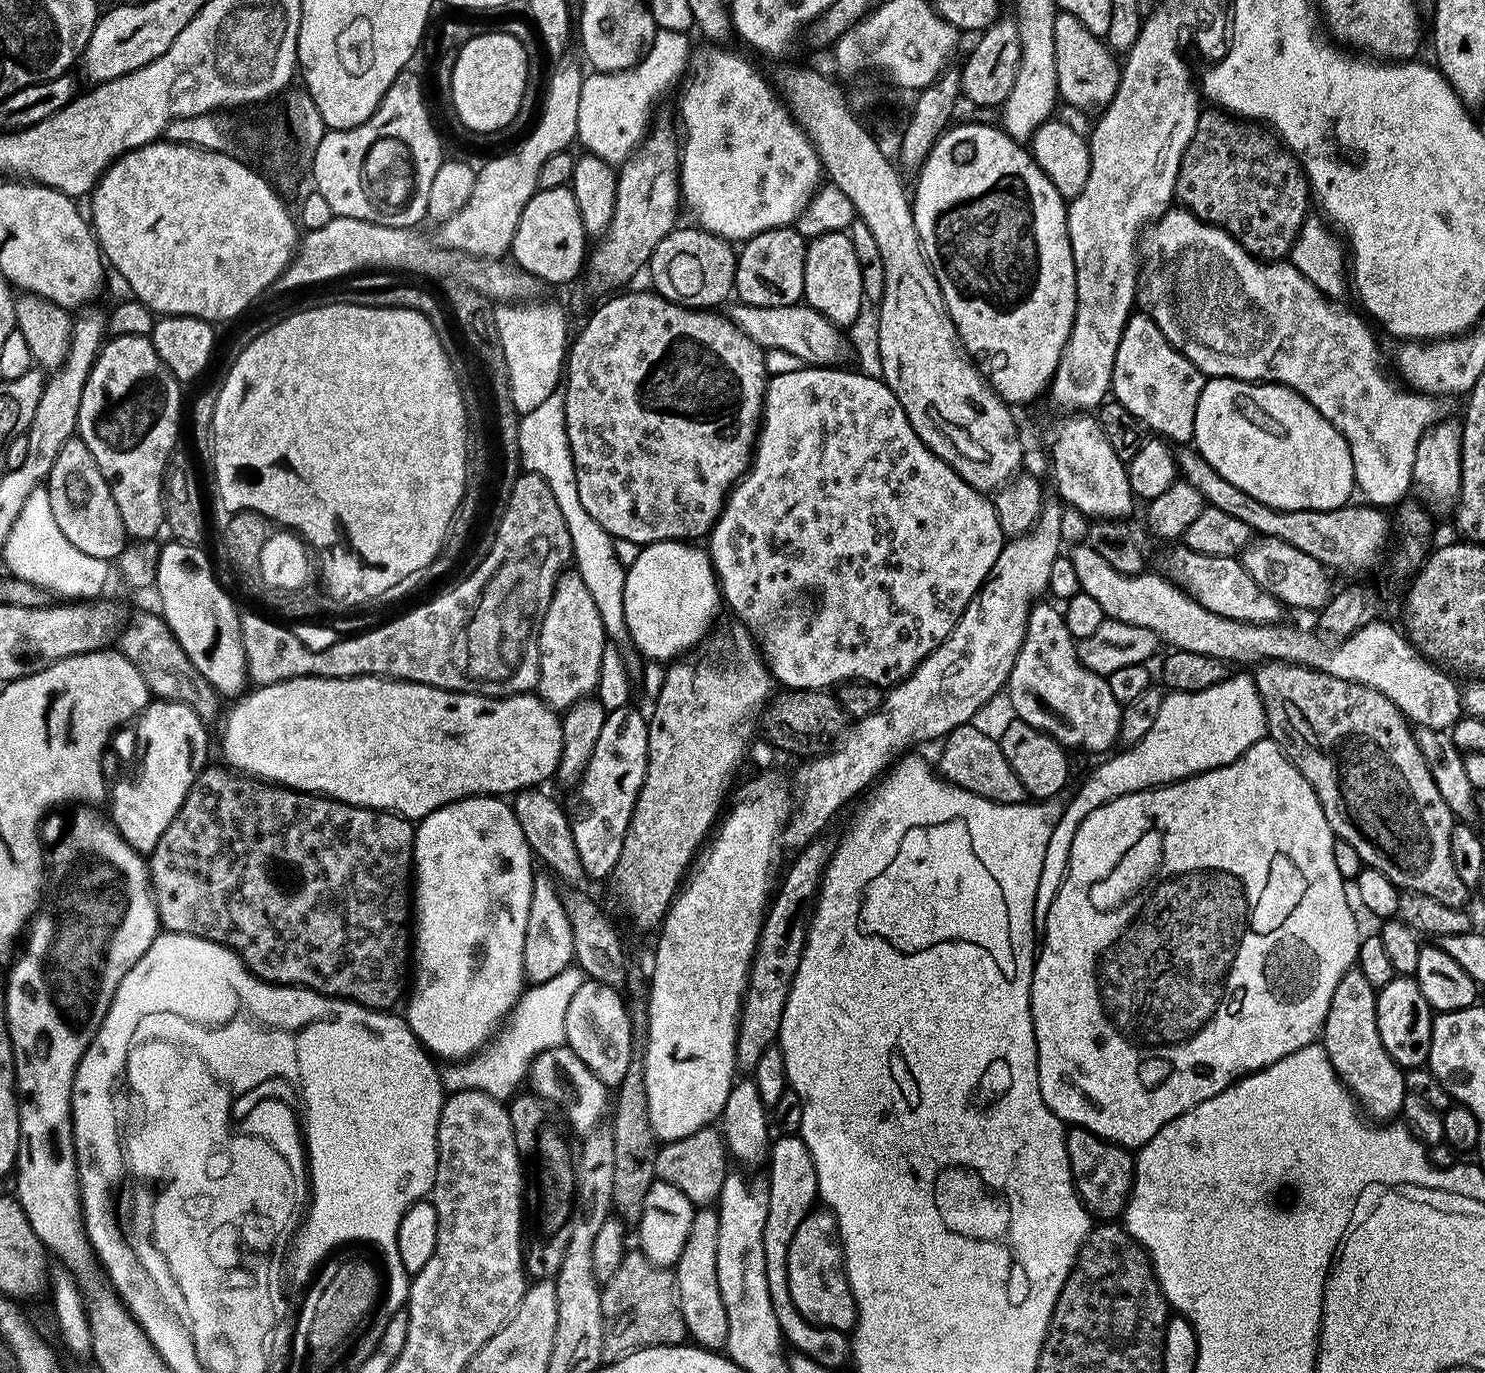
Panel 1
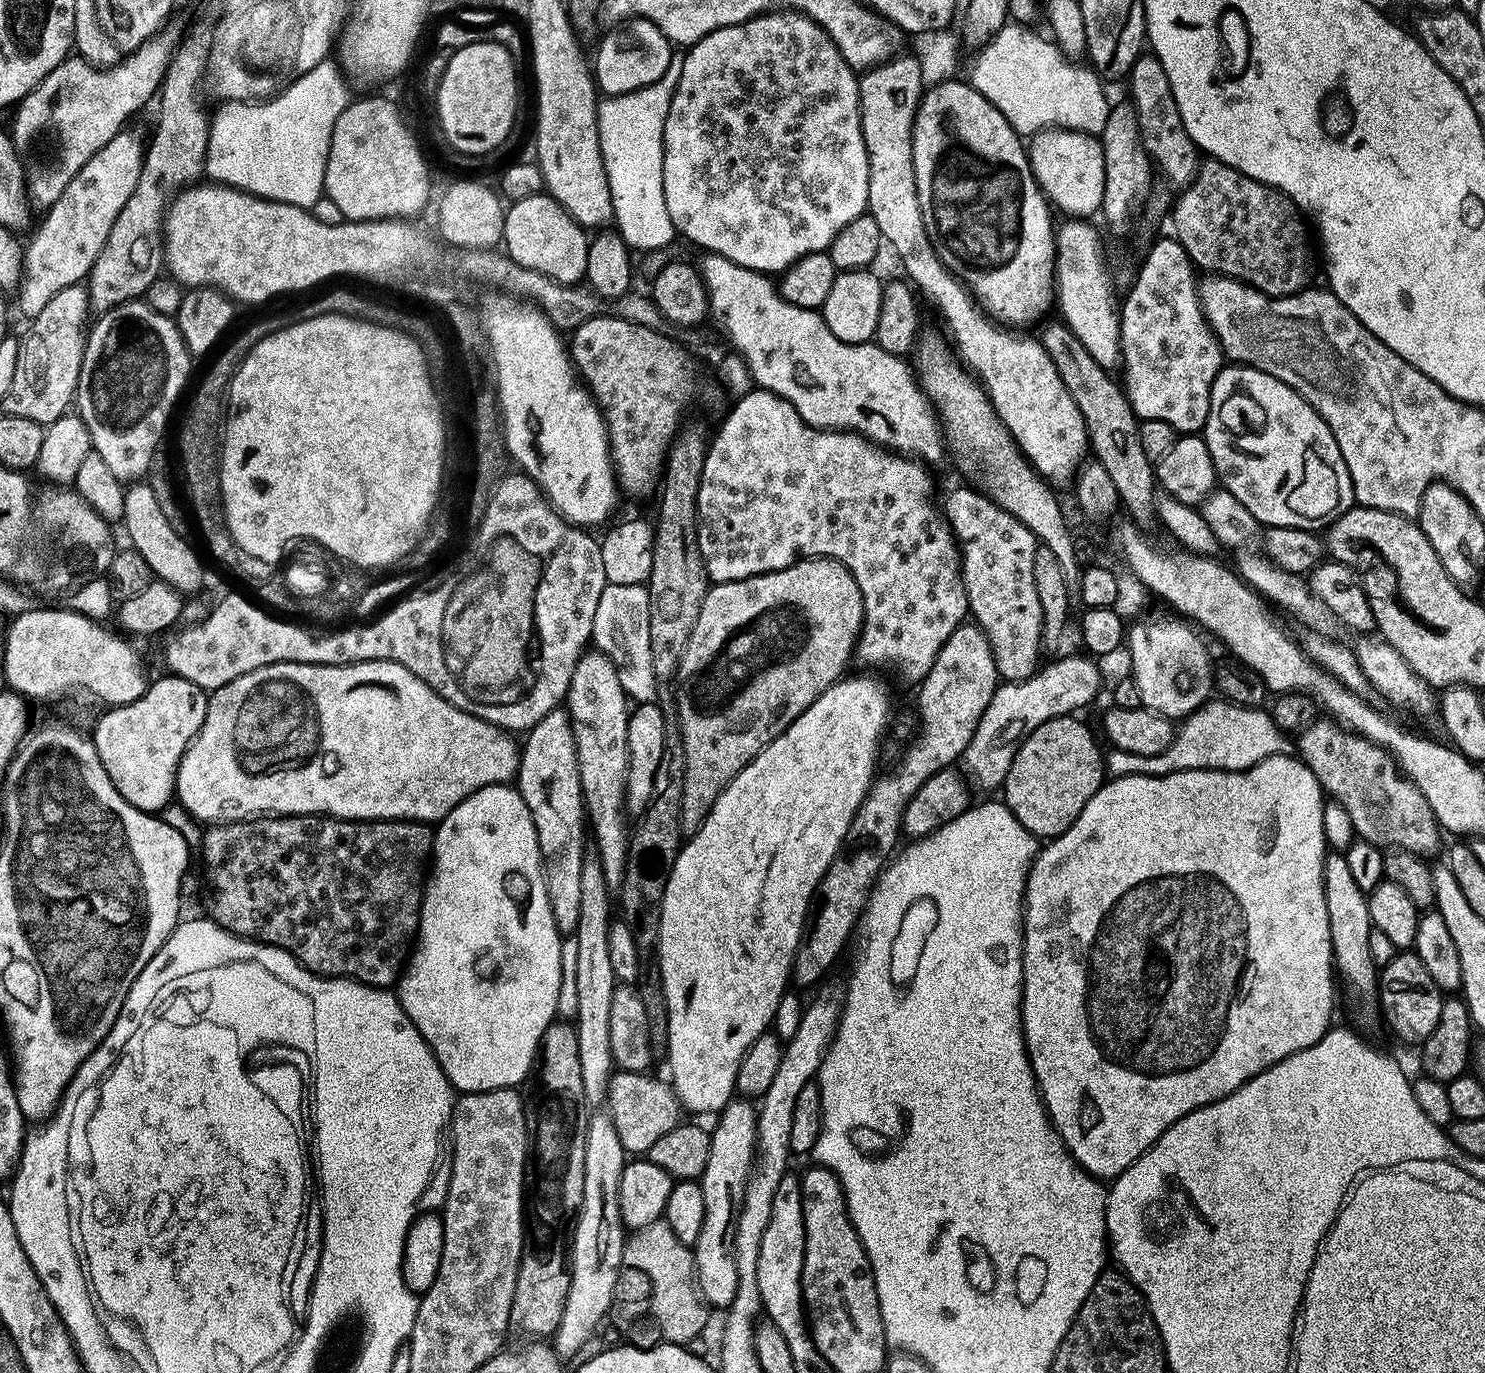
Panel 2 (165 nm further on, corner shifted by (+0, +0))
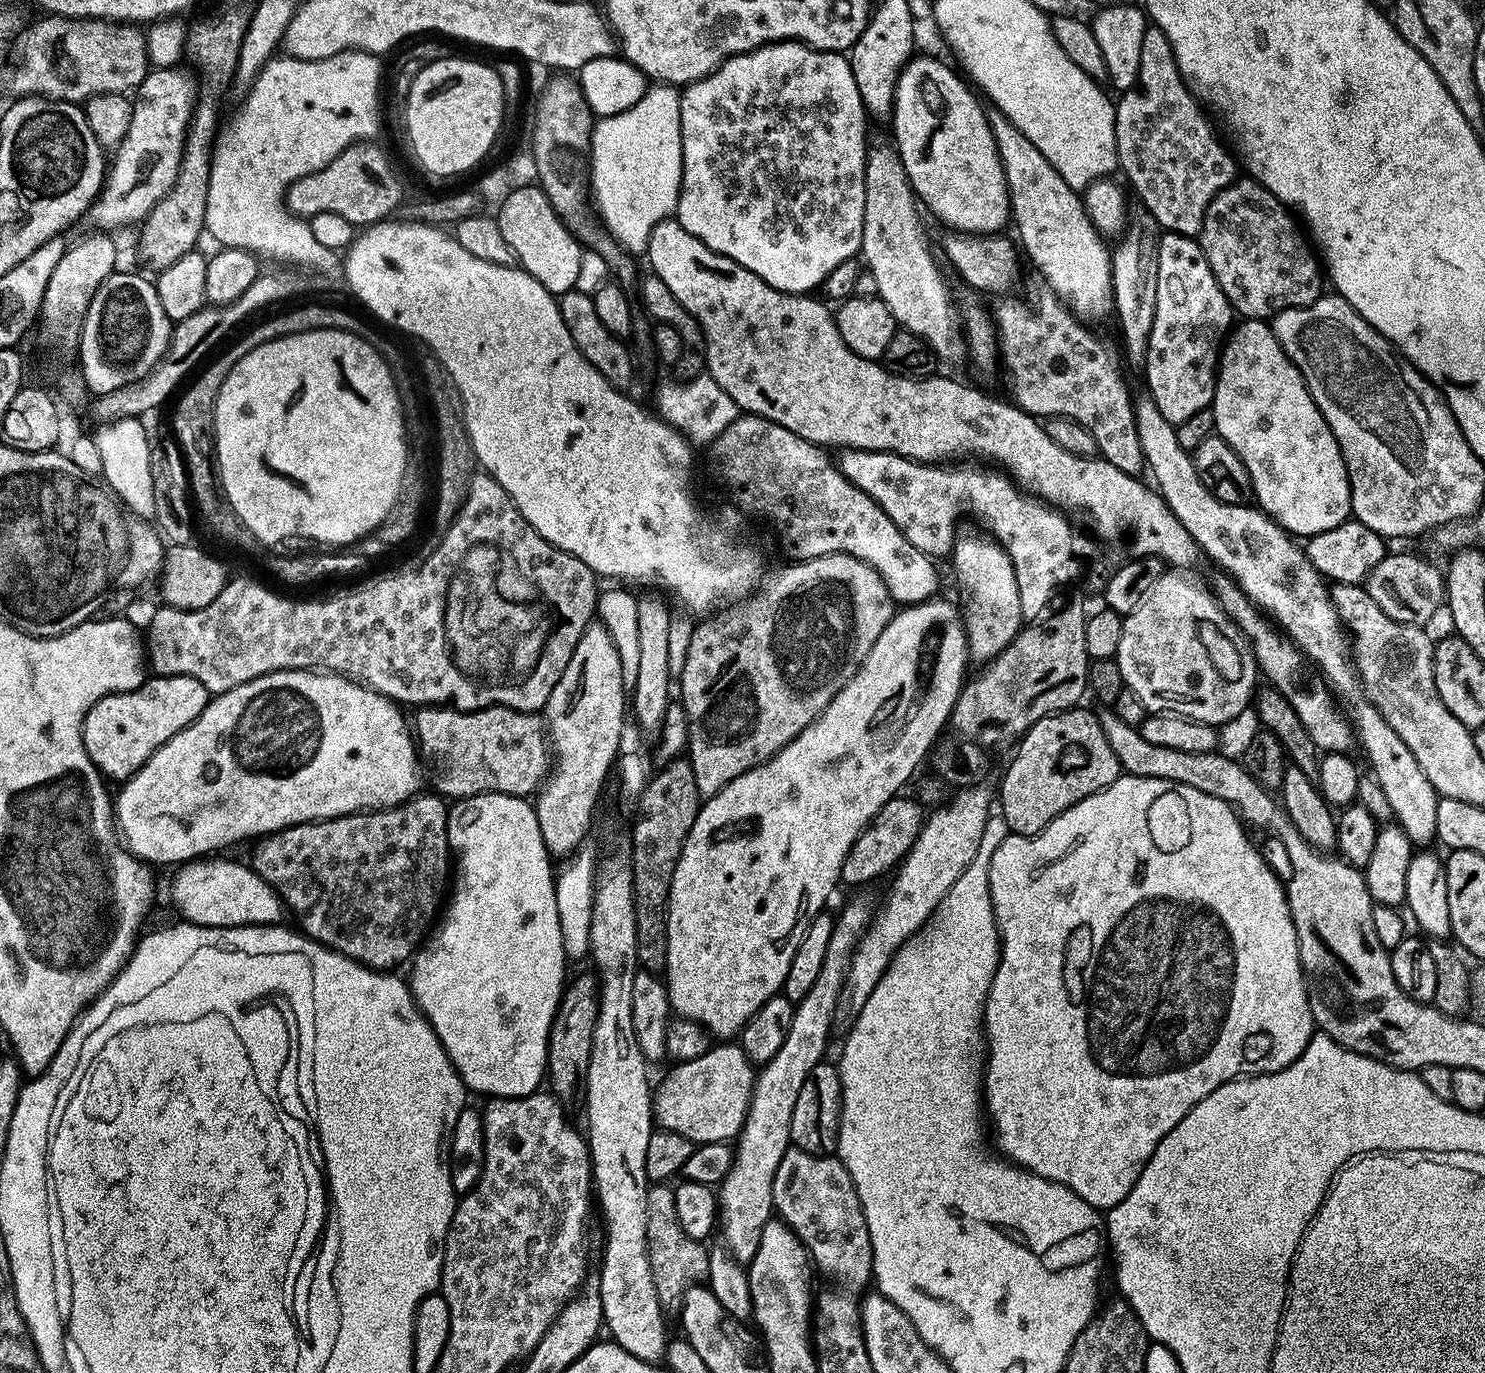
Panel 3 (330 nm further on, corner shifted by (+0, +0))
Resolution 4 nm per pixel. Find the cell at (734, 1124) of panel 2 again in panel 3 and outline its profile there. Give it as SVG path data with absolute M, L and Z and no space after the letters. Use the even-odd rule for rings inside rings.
M852 900L840 912L840 917L835 917L832 933L830 934L830 946L826 946L826 958L822 962L822 970L818 970L818 978L814 978L814 986L796 1004L794 1022L790 1022L790 1034L786 1034L786 1042L774 1058L770 1058L768 1064L763 1065L755 1073L752 1086L752 1097L748 1113L744 1119L744 1125L740 1128L740 1135L734 1144L735 1156L732 1168L726 1174L724 1180L718 1185L718 1216L722 1221L722 1232L729 1236L727 1247L734 1253L736 1260L744 1266L748 1266L760 1245L762 1230L768 1221L773 1219L772 1187L774 1186L774 1174L778 1170L778 1162L788 1152L792 1135L792 1115L794 1106L798 1102L798 1094L802 1090L802 1082L806 1082L806 1074L814 1070L825 1059L824 1047L828 1044L828 1030L834 1026L836 1002L840 997L841 986L844 985L844 974L852 963L852 951L864 936L864 931L872 923L874 912L864 900Z

